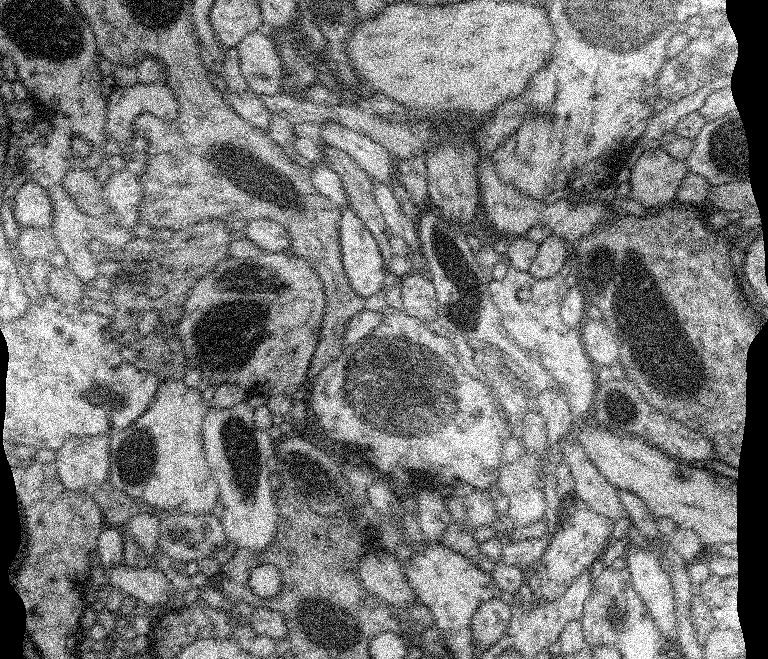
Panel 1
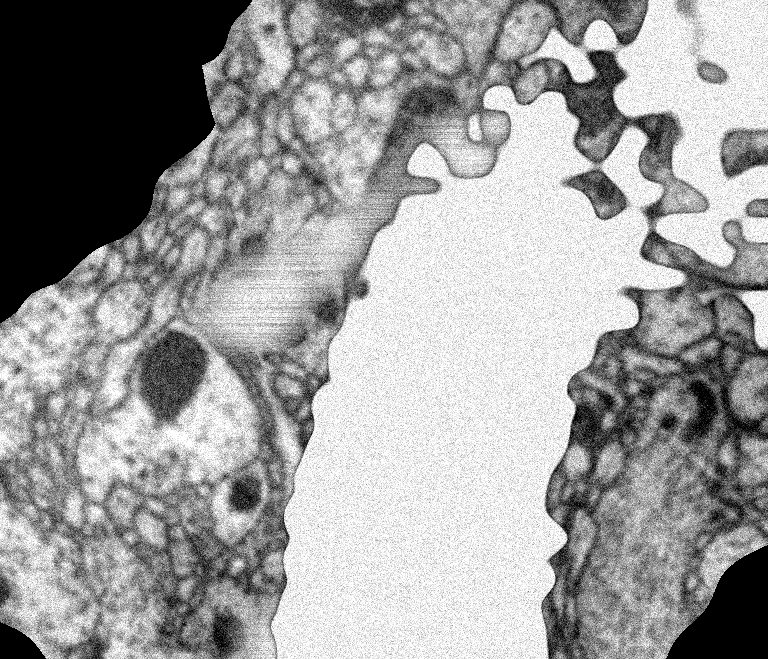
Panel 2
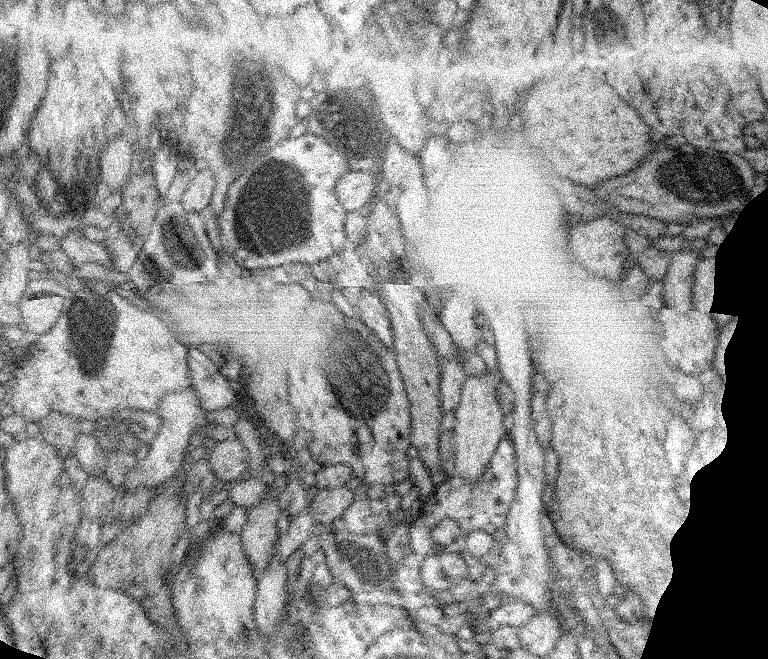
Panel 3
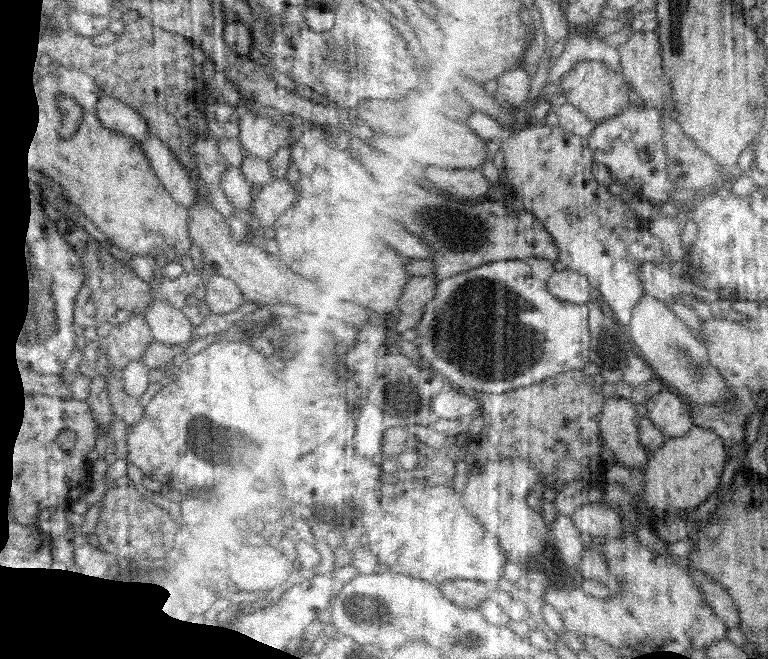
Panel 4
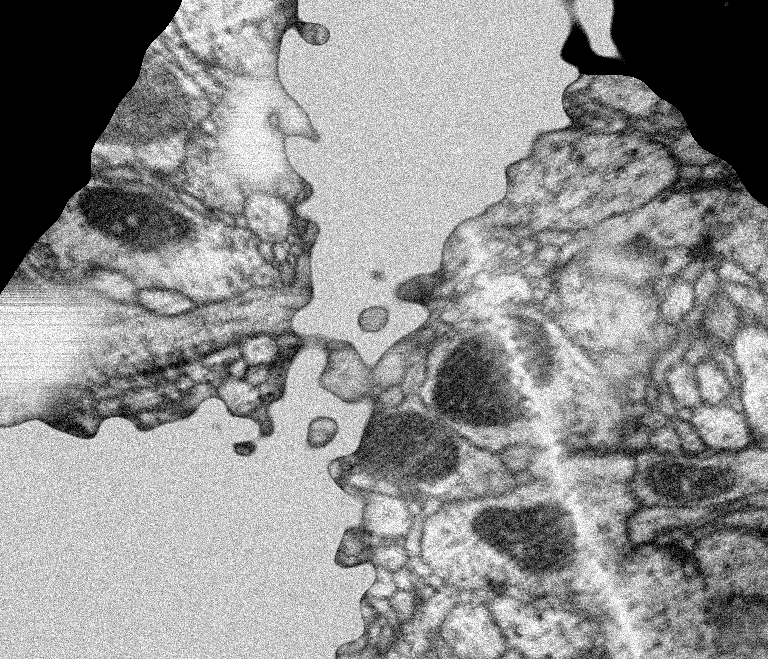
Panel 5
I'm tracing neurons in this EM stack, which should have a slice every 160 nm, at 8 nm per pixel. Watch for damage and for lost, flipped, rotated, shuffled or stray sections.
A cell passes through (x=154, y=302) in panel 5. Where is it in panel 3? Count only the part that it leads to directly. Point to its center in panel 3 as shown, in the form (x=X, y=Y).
(x=259, y=539)

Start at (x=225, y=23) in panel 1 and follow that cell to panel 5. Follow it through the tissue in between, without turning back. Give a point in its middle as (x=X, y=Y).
(x=767, y=393)

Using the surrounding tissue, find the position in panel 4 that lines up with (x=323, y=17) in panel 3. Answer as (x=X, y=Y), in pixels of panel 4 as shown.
(x=693, y=403)

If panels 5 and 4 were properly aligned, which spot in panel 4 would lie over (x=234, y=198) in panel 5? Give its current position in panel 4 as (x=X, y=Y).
(x=125, y=294)

